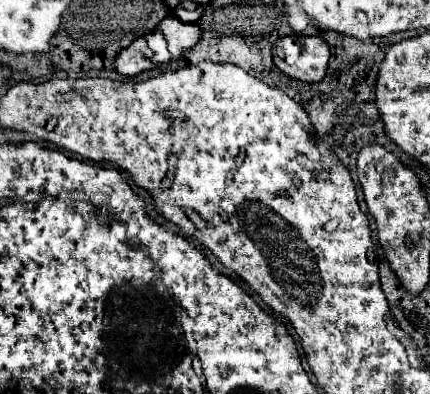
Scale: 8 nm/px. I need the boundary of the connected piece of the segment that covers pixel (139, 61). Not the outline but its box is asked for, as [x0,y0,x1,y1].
[116,38,154,76]

